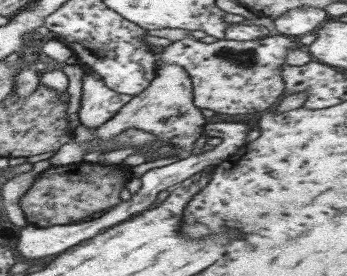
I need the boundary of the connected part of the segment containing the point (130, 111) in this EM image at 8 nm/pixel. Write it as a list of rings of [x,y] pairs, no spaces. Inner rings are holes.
[[[158,64],[155,70],[155,77],[151,83],[142,92],[134,95],[126,104],[123,104],[114,116],[106,119],[106,122],[100,123],[93,128],[90,134],[93,135],[91,141],[77,143],[74,141],[65,142],[60,148],[54,151],[48,162],[51,166],[66,166],[79,163],[87,159],[87,153],[92,146],[100,144],[102,140],[107,140],[111,136],[120,134],[125,128],[137,128],[144,132],[153,134],[155,138],[162,142],[169,143],[176,148],[174,154],[167,157],[147,161],[128,168],[130,177],[139,178],[149,169],[165,166],[182,159],[185,155],[194,150],[194,142],[203,132],[203,125],[208,120],[208,115],[201,109],[196,108],[193,103],[193,88],[191,87],[190,77],[183,68],[177,65]]]

